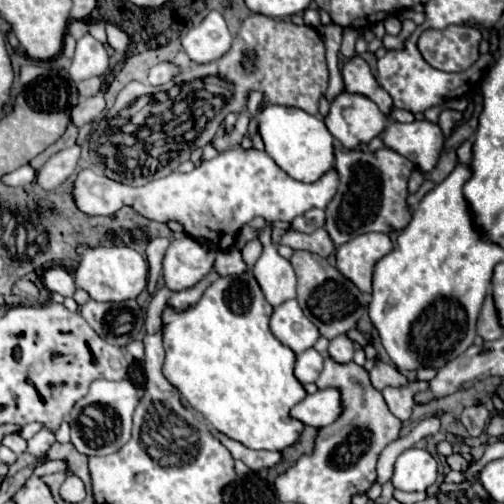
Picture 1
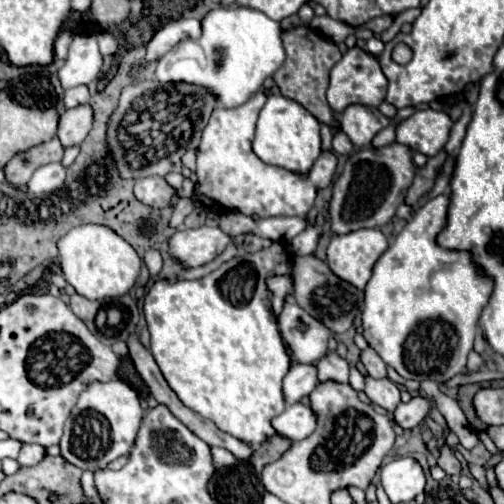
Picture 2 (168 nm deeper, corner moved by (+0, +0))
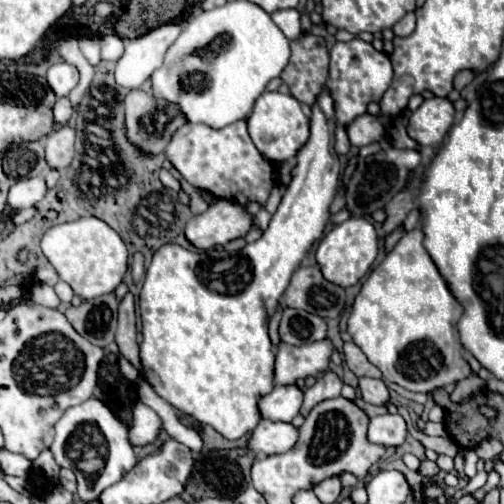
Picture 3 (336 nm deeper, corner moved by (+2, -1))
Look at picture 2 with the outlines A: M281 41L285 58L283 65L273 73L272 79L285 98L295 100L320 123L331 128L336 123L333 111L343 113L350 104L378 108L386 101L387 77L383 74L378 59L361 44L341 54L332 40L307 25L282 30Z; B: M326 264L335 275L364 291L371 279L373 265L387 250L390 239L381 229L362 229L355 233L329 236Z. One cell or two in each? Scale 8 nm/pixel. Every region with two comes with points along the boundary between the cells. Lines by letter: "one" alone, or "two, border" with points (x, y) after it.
A: two, border (342, 54), (330, 70), (329, 82), (325, 93), (327, 104), (332, 111)
B: one

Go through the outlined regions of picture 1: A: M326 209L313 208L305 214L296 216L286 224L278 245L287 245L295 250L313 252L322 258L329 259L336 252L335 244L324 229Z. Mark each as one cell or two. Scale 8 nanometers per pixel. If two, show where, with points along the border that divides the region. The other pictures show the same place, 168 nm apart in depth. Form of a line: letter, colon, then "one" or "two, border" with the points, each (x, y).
A: two, border (323, 227), (319, 227), (310, 233), (285, 229)

